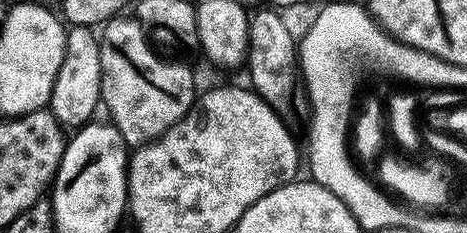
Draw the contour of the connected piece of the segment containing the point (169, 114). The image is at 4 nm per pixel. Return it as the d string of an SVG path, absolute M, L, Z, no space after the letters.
M108 39L101 44L101 104L104 111L105 108L109 111L108 119L117 127L126 145L130 149L138 150L160 139L192 110L195 72L192 72L188 63L182 62L177 68L181 80L177 80L175 84L175 98L167 94L153 94L151 90L147 90L147 80L143 76L143 70L137 66L137 58L127 62L129 55L129 52L115 48Z

